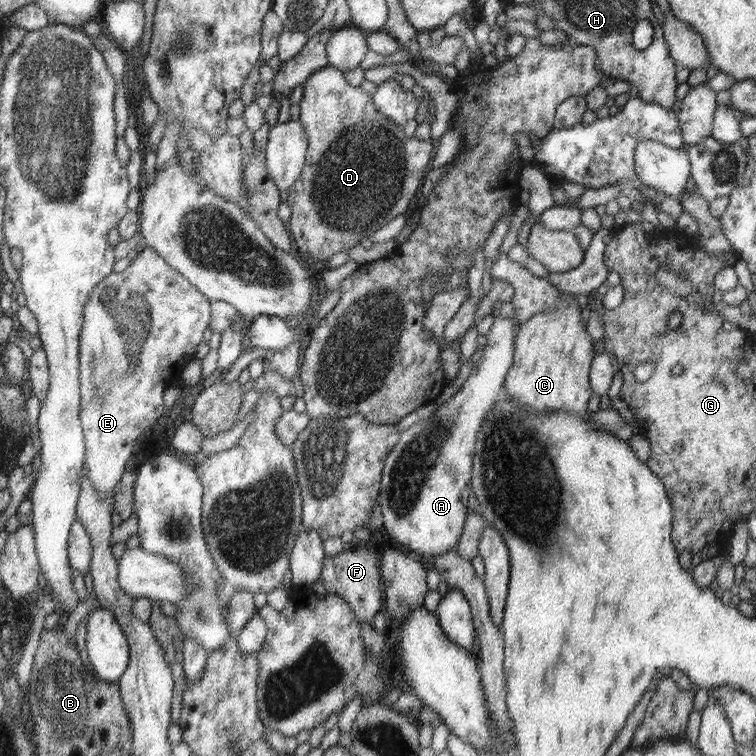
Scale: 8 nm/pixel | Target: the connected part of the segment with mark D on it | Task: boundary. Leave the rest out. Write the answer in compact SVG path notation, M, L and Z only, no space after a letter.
M328 65L318 70L303 87L299 122L307 135L308 145L301 176L287 191L286 201L291 207L288 229L295 248L312 256L314 264L320 266L334 254L356 246L360 238L366 238L408 210L432 158L432 141L404 136L402 126L378 111L372 94L363 88L350 86L337 67Z

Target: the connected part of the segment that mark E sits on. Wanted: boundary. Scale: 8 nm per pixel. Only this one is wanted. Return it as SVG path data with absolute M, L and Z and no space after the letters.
M145 248L141 251L137 259L132 261L130 266L119 274L110 274L109 277L104 278L98 283L97 288L94 288L93 296L88 297L86 305L84 305L84 321L82 321L82 329L80 329L80 414L81 425L83 426L83 433L85 438L85 468L89 471L90 482L94 487L101 492L102 498L106 498L113 489L120 484L121 478L124 476L126 462L132 456L132 448L136 439L140 437L140 433L144 429L150 428L154 422L162 417L162 410L164 410L164 390L171 386L171 383L178 378L182 368L190 362L190 358L197 354L198 346L202 342L202 334L204 330L208 330L210 324L210 300L206 298L205 294L197 289L188 279L185 278L176 269L169 266L166 259L162 258L160 254L151 249Z

